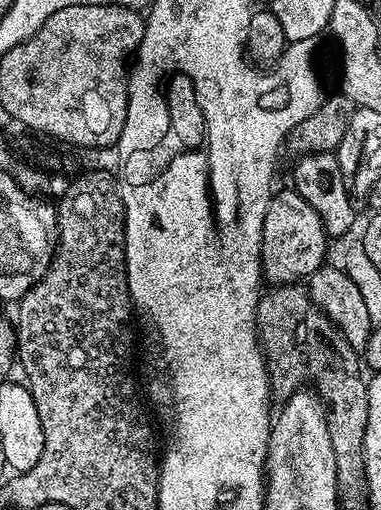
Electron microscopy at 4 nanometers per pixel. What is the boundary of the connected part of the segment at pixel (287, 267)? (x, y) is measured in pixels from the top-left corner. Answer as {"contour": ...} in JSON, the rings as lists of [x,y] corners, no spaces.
{"contour":[[[287,189],[273,196],[264,213],[262,230],[262,269],[267,284],[297,283],[316,273],[327,262],[328,236],[320,221],[320,213],[300,197],[300,193]]]}

